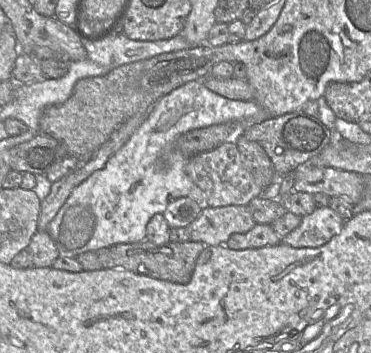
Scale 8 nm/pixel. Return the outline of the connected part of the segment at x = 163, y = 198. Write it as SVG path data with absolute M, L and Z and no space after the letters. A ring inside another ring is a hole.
M202 80L188 82L160 98L148 118L130 139L112 155L105 166L76 186L56 216L49 223L47 232L53 239L61 257L76 258L78 255L119 243L138 243L146 240L146 226L156 214L163 214L170 201L188 197L203 206L206 194L186 173L186 157L176 145L178 137L188 131L221 123L252 124L249 119L260 111L254 101L231 100L210 91Z

